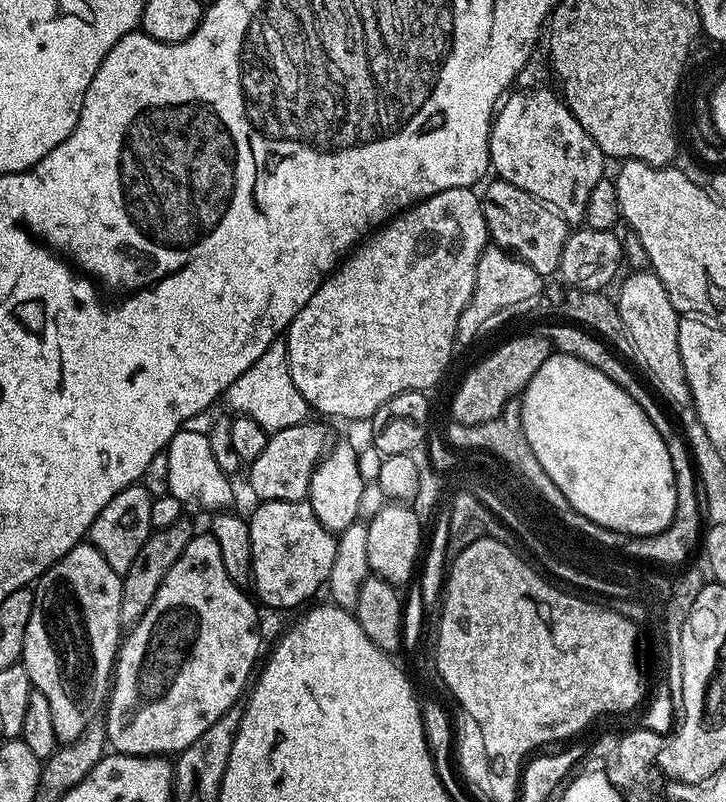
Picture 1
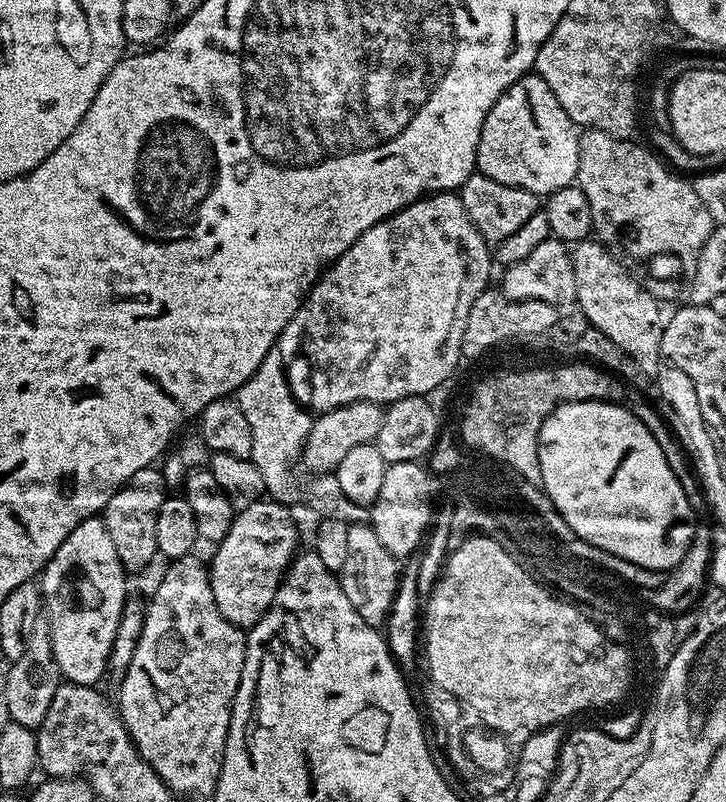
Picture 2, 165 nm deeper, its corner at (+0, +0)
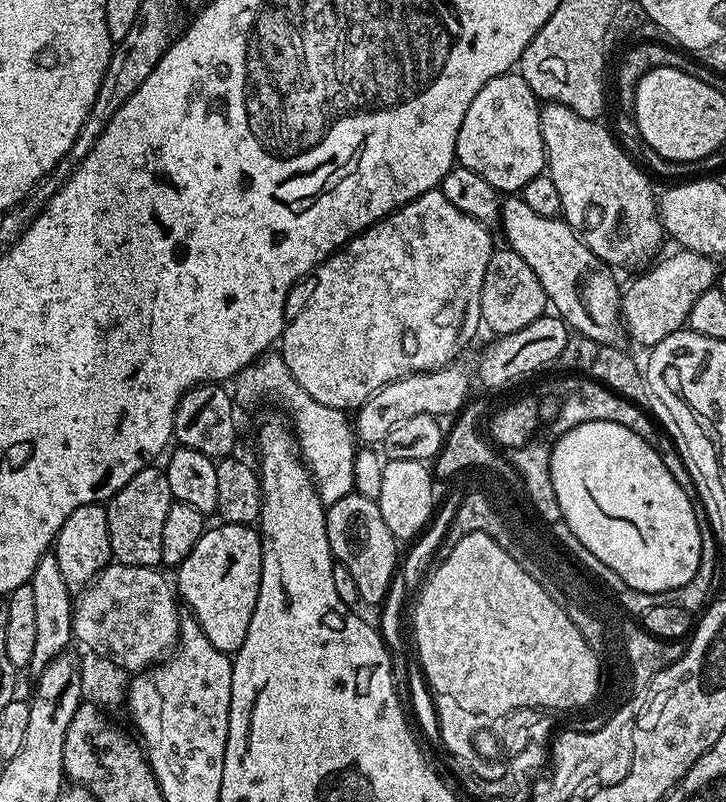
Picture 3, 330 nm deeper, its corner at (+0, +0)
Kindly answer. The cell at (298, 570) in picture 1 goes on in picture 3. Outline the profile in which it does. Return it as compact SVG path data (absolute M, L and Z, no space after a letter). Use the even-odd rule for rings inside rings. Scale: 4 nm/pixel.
M223 522L217 525L217 528L209 527L204 531L202 538L198 538L198 546L194 546L190 558L183 560L175 569L174 588L179 599L188 603L187 611L198 622L202 634L206 634L206 638L210 638L210 642L218 646L218 650L235 654L242 642L246 642L250 618L254 618L254 606L258 602L262 578L262 542L255 527Z

